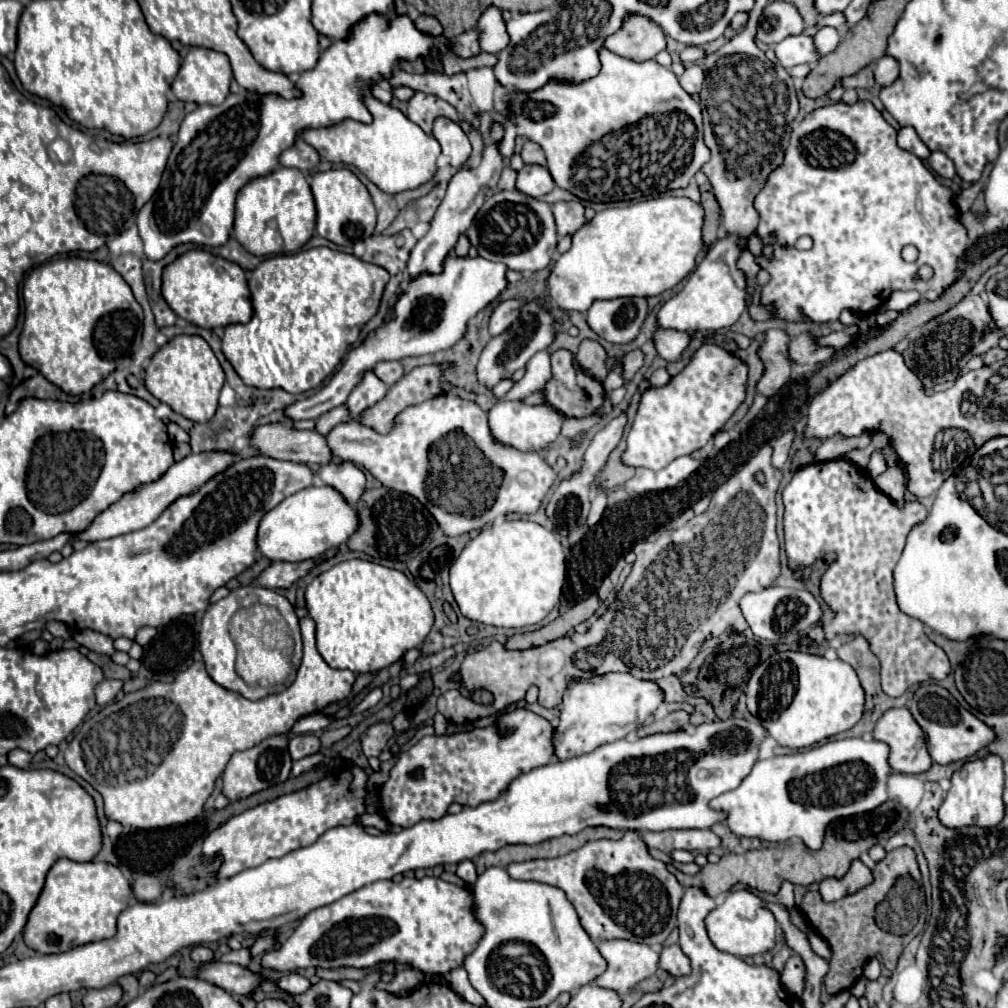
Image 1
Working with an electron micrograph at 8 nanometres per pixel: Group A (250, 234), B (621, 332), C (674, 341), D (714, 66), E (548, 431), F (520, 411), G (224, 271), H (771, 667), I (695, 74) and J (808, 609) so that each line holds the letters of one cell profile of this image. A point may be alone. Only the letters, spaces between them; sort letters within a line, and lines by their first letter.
A
B
C
D
E F
G
H
I
J

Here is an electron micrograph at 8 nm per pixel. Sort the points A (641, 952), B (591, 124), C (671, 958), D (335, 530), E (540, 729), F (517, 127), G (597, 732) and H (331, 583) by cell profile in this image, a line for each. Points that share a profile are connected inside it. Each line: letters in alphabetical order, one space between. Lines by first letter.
A
B F
C
D
E
G
H

